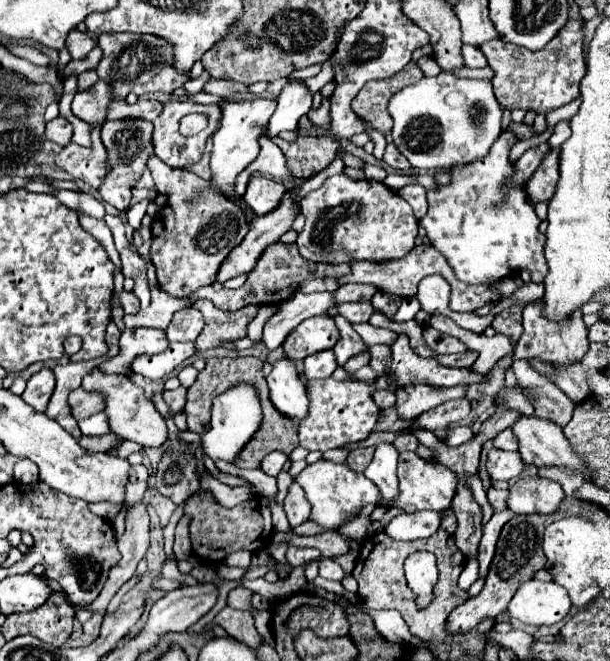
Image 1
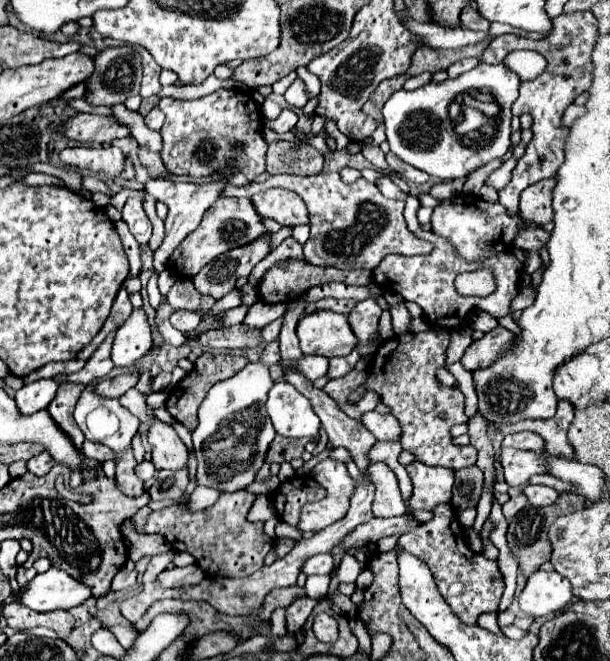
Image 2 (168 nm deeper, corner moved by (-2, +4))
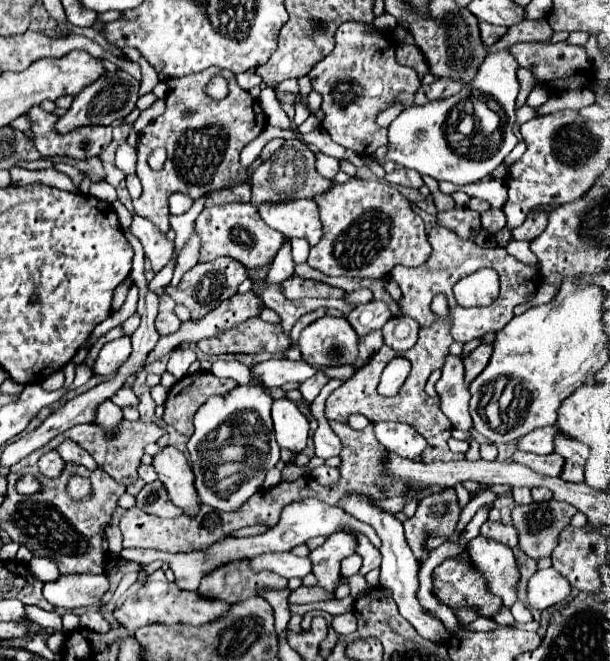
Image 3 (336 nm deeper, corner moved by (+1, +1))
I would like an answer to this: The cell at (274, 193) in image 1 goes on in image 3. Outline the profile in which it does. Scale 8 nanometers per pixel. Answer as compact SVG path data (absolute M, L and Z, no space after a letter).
M294 200L286 204L258 206L262 220L286 234L286 238L304 238L310 246L316 246L322 238L322 222L318 204L314 200Z

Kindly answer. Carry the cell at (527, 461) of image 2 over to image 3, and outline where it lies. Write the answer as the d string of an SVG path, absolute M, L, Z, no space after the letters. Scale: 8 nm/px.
M516 452L514 460L532 468L534 472L540 472L546 476L560 476L562 468L564 468L564 458L556 452L552 452L548 456L538 456L532 452Z

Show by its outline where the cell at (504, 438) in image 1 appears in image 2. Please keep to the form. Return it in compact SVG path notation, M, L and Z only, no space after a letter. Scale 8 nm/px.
M521 431L521 433L505 435L505 439L503 439L503 447L541 451L541 447L545 447L545 441L541 439L541 435L537 435L537 433L533 433L533 431Z

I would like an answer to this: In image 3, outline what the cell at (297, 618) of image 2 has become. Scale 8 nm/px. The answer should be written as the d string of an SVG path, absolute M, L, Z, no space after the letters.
M334 532L322 546L310 550L308 558L312 562L312 574L318 578L322 588L336 588L340 578L340 562L350 554L354 554L354 536L346 532Z

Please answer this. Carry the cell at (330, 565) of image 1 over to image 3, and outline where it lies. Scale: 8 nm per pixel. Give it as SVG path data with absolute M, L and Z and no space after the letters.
M264 552L250 560L252 572L270 570L284 578L304 578L310 572L310 560L298 558L292 552Z

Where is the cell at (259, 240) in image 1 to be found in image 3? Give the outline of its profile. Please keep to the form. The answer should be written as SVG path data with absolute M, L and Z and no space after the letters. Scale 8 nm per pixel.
M216 258L212 262L204 262L204 264L196 264L192 270L188 270L178 286L166 286L166 294L178 302L184 304L190 314L192 320L200 320L204 318L210 310L214 310L216 306L220 306L224 300L232 298L232 294L238 290L238 286L246 280L246 268L238 266L238 262L234 262L232 258Z

